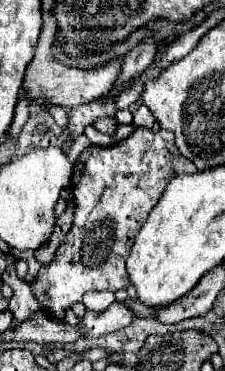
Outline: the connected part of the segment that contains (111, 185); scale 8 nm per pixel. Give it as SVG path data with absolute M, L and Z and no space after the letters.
M135 128L135 132L127 140L123 140L115 146L109 146L109 148L89 146L87 150L83 150L83 154L77 158L77 162L73 166L73 182L71 182L73 196L75 196L73 228L63 238L55 260L49 266L41 268L31 282L31 292L33 292L35 300L39 302L41 310L49 318L61 322L65 318L65 312L75 302L81 302L81 298L87 290L117 292L121 288L127 288L129 274L127 274L125 262L127 262L127 254L131 252L131 246L133 246L131 240L139 232L141 224L147 220L147 214L153 210L153 206L159 200L159 194L165 190L167 182L181 172L195 172L195 166L179 154L179 150L175 146L175 136L167 130L151 132L147 128Z

